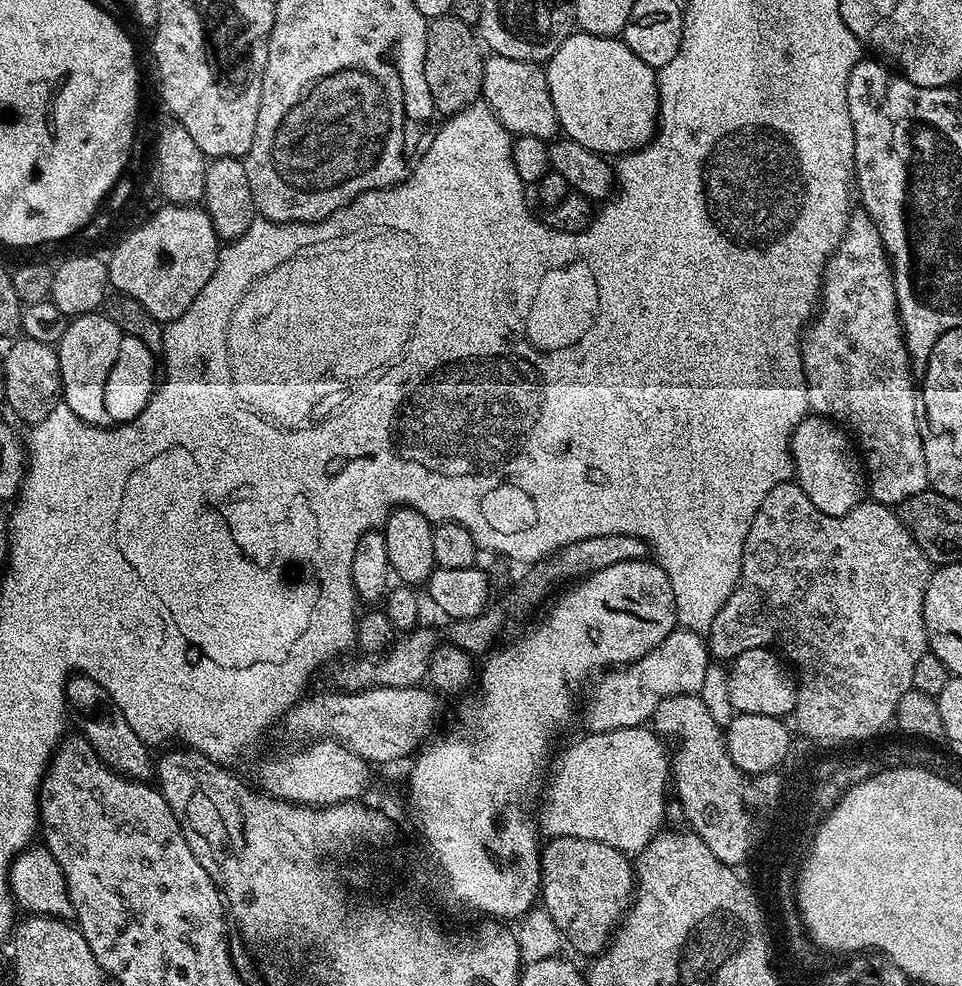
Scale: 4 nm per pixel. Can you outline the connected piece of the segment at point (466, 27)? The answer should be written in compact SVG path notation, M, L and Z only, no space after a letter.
M434 16L428 20L428 33L426 34L426 86L430 86L432 95L432 104L436 107L437 113L441 117L447 118L455 116L463 108L477 103L481 99L482 89L484 87L484 57L485 49L482 47L482 41L474 31L473 25L459 20L457 16Z

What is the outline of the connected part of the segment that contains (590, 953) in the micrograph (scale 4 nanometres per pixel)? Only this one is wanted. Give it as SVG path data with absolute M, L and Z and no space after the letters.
M558 836L549 839L543 845L540 854L540 895L543 911L554 918L554 926L558 926L561 937L576 952L587 958L600 955L612 939L624 913L628 911L636 890L636 873L634 864L625 853L614 846L606 846L606 842L594 842L586 838L570 838Z

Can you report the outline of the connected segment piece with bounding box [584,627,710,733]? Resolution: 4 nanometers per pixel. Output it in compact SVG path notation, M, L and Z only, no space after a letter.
M677 627L650 654L635 660L633 664L623 665L622 670L608 670L599 677L596 685L591 685L592 693L588 696L588 705L584 708L584 724L589 733L609 732L623 728L639 728L651 721L654 710L658 710L658 702L671 696L682 694L697 695L706 682L706 674L710 667L710 653L705 637L699 632L690 632L686 628Z

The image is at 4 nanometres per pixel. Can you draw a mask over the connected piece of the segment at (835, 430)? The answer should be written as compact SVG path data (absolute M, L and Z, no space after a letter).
M809 414L792 435L792 466L795 483L822 514L841 516L858 506L866 496L866 468L851 435L827 416Z

